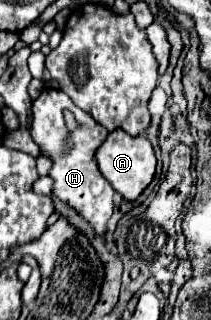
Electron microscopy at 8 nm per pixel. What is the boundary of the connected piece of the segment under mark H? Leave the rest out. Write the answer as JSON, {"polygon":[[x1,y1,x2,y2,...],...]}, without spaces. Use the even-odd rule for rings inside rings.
{"polygon":[[45,88,37,100,33,100,33,124,31,124,31,138,33,142,49,154,53,166,49,170,49,176,53,178,53,196,61,202,69,204,73,210,77,210,79,216,83,216,95,230,97,236,105,234,107,222,113,214,113,194,115,190,111,184,101,176,97,162,95,162,95,150,101,146,101,142,107,138,107,130,93,120,93,116,87,116,81,108,73,104,73,100,57,90,57,88],[63,110,71,110,81,124,77,130,67,130,63,120]]}

